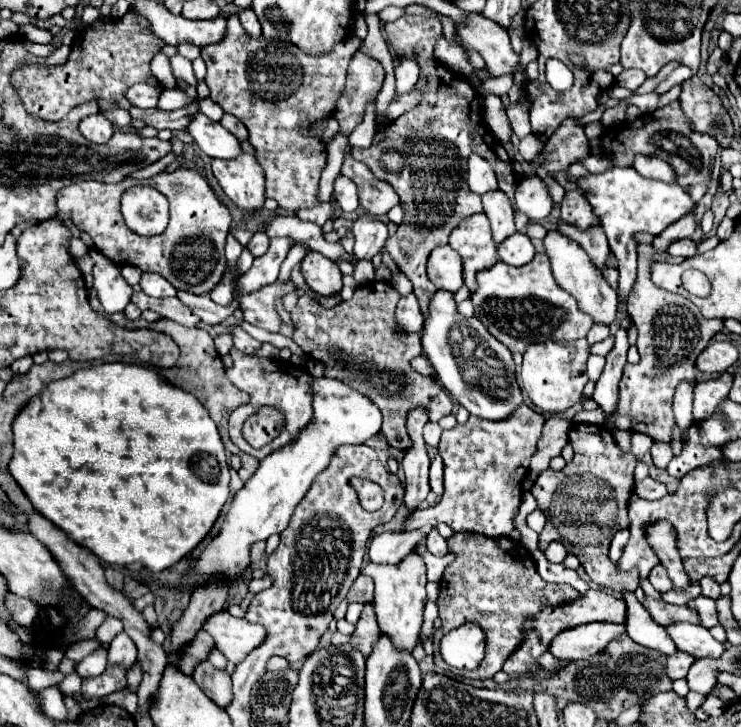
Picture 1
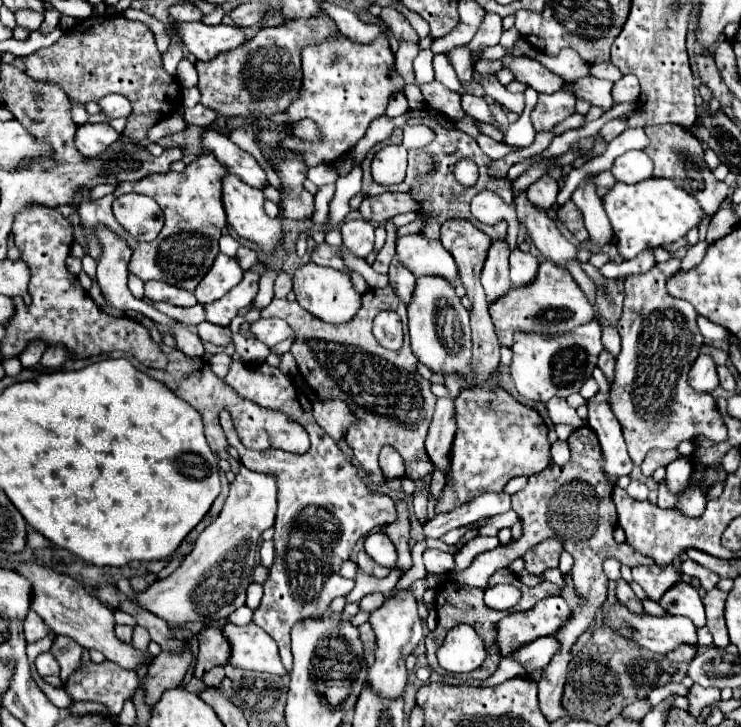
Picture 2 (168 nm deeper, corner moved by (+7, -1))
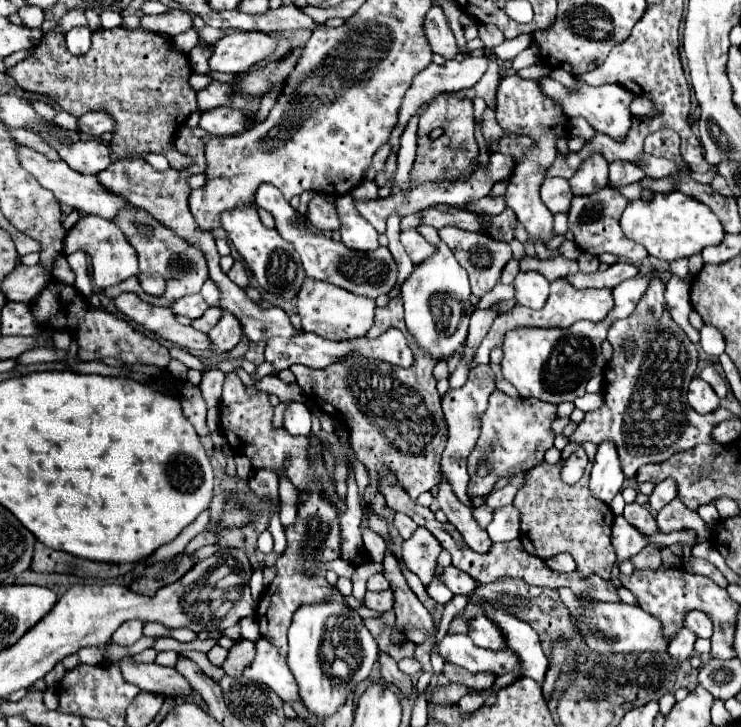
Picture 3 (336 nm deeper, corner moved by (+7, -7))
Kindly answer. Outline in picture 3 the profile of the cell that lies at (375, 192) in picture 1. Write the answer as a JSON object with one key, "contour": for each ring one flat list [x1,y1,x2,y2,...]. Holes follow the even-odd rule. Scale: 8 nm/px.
{"contour":[[434,205,428,209,418,211,420,221,424,225,432,225,436,229,444,227,444,225,454,225,460,229,468,229,468,231,480,231,480,219,470,213,470,211,462,211,458,207,450,207,450,205]]}

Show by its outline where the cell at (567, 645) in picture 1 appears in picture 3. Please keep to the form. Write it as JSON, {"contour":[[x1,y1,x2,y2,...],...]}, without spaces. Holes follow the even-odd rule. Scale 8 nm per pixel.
{"contour":[[446,635,440,643,440,655,470,673,490,671,496,675,512,673,514,677,520,677,520,659,512,649,482,649,474,645,468,635]]}

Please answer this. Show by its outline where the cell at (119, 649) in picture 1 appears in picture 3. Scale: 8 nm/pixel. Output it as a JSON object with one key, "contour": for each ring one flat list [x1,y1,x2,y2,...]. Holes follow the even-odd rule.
{"contour":[[136,619,126,621,124,625,120,625,120,627,114,631,112,641,118,643,118,645,124,645,124,647,134,645,134,643,142,637,142,625,144,625,144,623,142,623,142,621,136,621]]}

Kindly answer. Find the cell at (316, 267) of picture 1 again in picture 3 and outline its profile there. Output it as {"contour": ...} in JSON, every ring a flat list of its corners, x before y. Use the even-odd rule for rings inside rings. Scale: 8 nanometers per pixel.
{"contour":[[312,277,304,279,296,305,298,305,298,315,302,319,302,329,332,341,364,337,364,333,372,327,374,307,376,307,374,299,348,293,346,289,338,289,338,285,330,285,326,281,318,281]]}

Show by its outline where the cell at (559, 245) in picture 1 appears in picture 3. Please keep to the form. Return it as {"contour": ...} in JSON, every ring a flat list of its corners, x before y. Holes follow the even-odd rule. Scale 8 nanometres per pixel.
{"contour":[[512,75,512,77,502,77,498,85,496,119,502,129,510,133,528,135,536,141,536,149,526,153,524,161,514,167,514,173,510,177,510,185,506,191,506,205,516,213,518,221,526,227,532,239,540,239,542,243,548,243,554,237,554,217,542,203,538,189,544,181,544,169,556,157,556,137,566,135,566,129,560,129,556,125,568,125,568,117,562,113,560,105,556,105,552,99,540,93,540,87,536,81,526,81,526,79]]}

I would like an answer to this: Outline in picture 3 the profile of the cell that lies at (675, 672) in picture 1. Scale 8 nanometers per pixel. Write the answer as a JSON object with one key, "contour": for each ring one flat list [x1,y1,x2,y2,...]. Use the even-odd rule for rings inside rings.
{"contour":[[682,627,672,639,672,645,668,645,668,655,678,663,688,661,694,655,694,641,696,641,696,635]]}

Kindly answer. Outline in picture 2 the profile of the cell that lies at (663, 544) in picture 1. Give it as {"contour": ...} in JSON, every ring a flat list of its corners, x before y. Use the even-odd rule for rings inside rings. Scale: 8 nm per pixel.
{"contour":[[680,583,680,585,672,587,668,591,668,595,662,597,660,605,670,615,684,615,684,617,692,619,692,623,696,627,706,625,706,613,704,613,702,599,700,599,698,591,694,587,690,587,688,583]]}

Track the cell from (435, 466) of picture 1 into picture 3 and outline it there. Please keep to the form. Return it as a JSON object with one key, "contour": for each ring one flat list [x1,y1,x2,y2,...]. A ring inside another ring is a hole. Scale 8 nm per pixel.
{"contour":[[418,527,412,537,402,545,402,559,406,567,416,573,426,587,432,581,440,549,440,543,426,527]]}

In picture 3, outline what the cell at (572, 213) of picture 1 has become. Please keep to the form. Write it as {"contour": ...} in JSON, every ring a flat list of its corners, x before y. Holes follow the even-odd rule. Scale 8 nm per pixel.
{"contour":[[604,187,598,193,594,193,594,197,572,197,572,207,568,213,568,227,574,233,576,245,580,245,584,253,590,253,594,257,602,253,612,253,630,263,644,261,648,257,648,251,642,245,628,241,624,233,620,233,618,221,626,203,628,201,614,187]]}

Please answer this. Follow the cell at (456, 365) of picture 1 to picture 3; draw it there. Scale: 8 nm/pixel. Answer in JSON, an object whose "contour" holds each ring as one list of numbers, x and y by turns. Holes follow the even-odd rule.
{"contour":[[418,225,416,231,426,241,440,245,440,249,436,257,429,257,424,265,418,265,402,285,406,329,418,347,422,347,434,361,442,361,458,351,458,347,466,341,470,313,474,311,470,303,470,285,466,271,454,259,452,251,440,241,438,231,428,225]]}

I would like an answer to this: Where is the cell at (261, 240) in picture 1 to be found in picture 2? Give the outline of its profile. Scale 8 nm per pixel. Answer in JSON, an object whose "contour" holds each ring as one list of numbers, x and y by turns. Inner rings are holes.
{"contour":[[240,247,238,249,238,253,236,253,236,261,238,261,238,265,242,267,242,271,248,271,258,259,256,259,256,251,252,251,252,249,248,249,248,247]]}

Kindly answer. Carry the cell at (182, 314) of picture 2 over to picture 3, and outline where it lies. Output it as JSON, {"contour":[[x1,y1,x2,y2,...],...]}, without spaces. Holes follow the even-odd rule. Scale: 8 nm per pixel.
{"contour":[[208,309,202,317,198,317,196,321,192,321,192,327,194,329,198,329,198,331,202,331,202,333,208,333,214,325,216,325,216,321,220,319,220,309]]}

